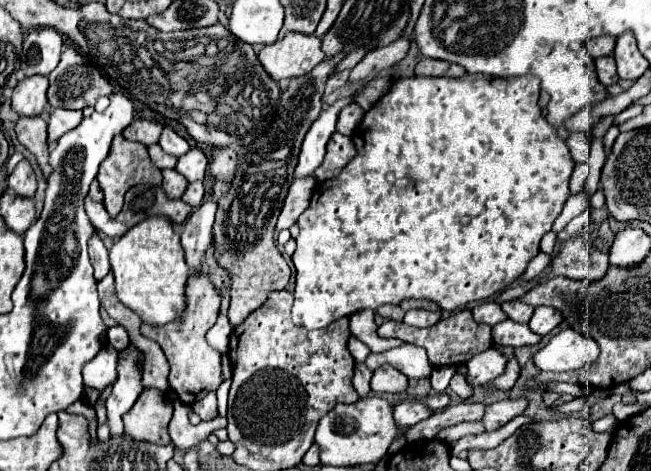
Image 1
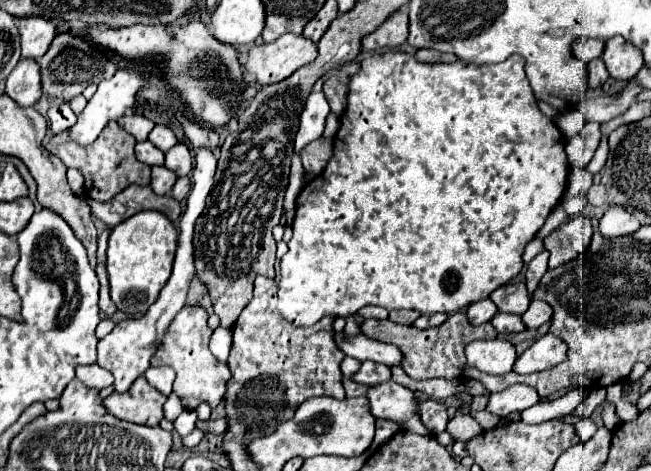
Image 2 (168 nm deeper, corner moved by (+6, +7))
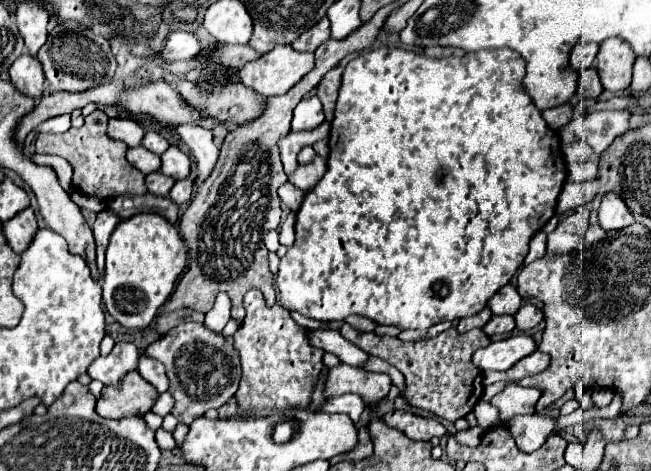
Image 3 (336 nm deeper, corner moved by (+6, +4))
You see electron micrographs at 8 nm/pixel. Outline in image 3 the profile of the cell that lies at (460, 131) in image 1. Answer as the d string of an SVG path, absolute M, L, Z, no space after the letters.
M377 47L349 61L339 87L335 119L331 121L331 153L327 159L327 171L321 181L307 191L301 209L297 211L295 243L287 249L279 263L277 289L281 305L317 321L343 321L347 315L361 315L377 325L419 331L425 331L441 321L455 321L479 313L487 301L517 273L525 255L529 253L531 237L555 215L555 203L567 175L565 159L561 157L559 149L559 135L547 127L539 109L533 105L533 99L521 89L523 77L523 57L507 47L481 49L463 57L451 55L443 59L431 59L399 47Z

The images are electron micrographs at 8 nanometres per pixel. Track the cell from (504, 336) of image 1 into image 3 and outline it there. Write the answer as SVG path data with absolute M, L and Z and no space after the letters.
M511 315L491 317L491 319L485 323L485 327L483 327L483 331L485 331L489 337L493 337L493 335L507 335L507 333L511 333L513 329L515 329L515 319L513 319Z

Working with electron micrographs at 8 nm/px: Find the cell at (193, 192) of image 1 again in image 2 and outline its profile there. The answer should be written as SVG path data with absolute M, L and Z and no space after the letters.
M183 176L183 178L177 178L171 194L173 194L173 198L175 198L177 202L183 202L183 200L187 198L189 190L191 190L191 180L189 180L189 176Z

